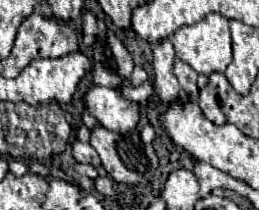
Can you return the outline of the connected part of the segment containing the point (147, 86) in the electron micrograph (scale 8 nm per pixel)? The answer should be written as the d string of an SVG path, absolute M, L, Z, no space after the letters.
M145 81L145 83L139 85L139 87L127 87L127 85L121 85L121 87L117 87L117 91L119 91L121 97L125 97L125 99L141 103L141 101L149 99L149 95L151 95L151 85L153 85L151 81Z

